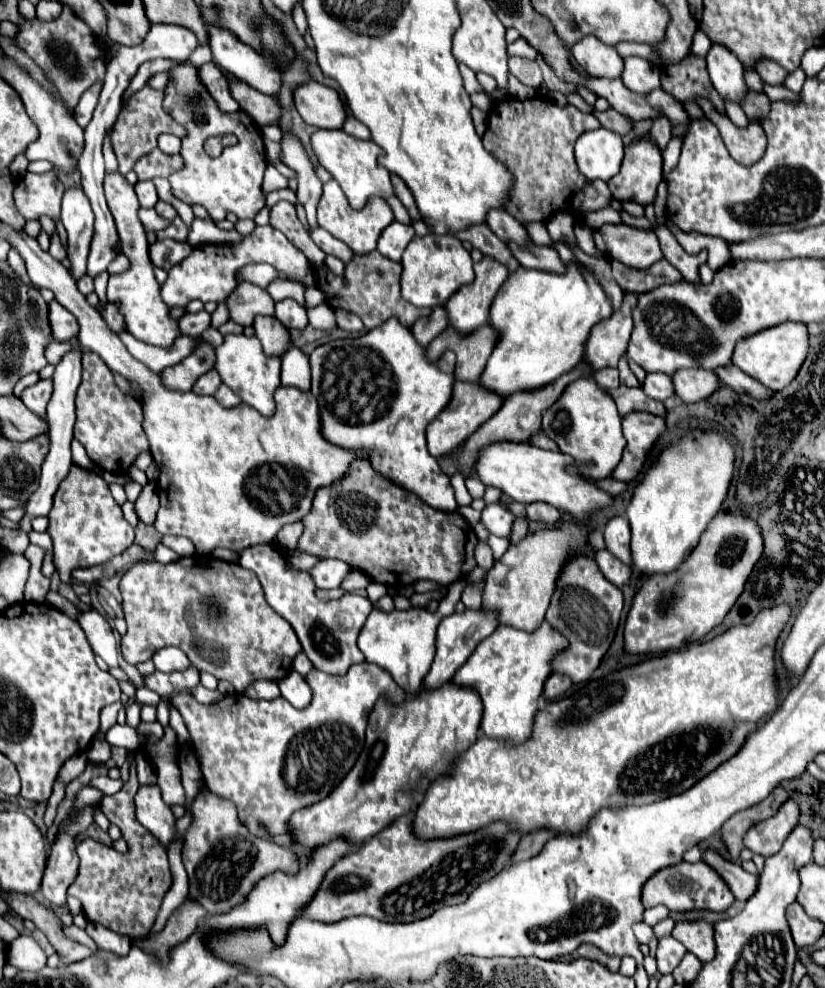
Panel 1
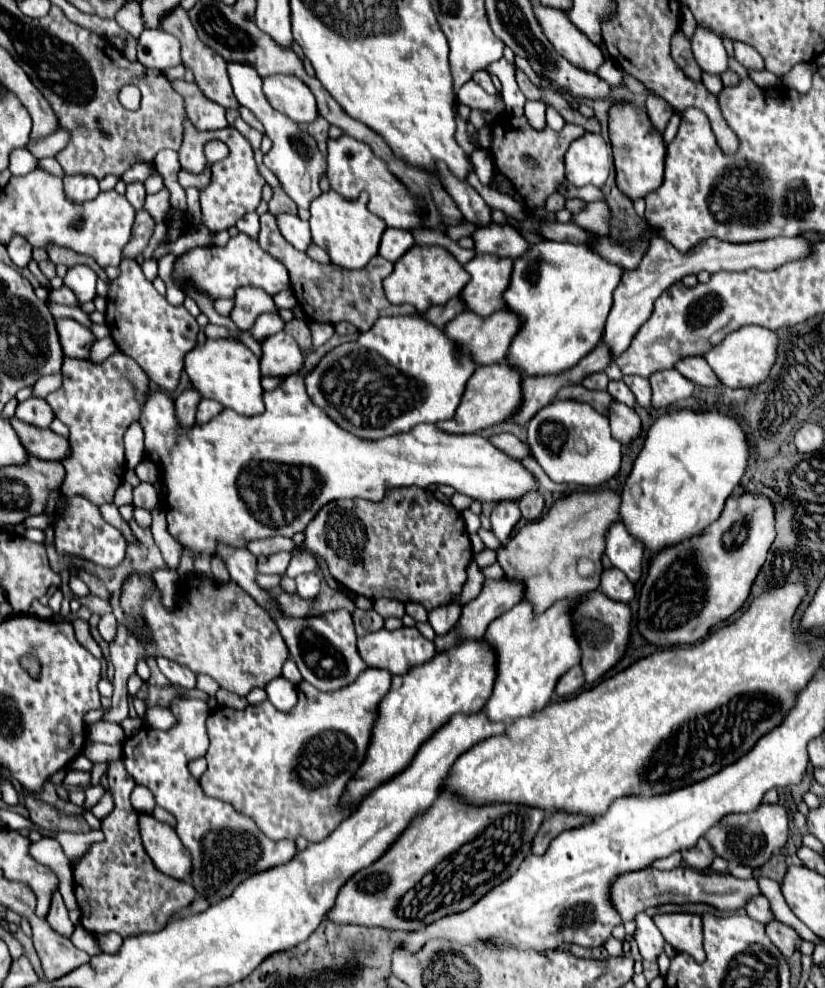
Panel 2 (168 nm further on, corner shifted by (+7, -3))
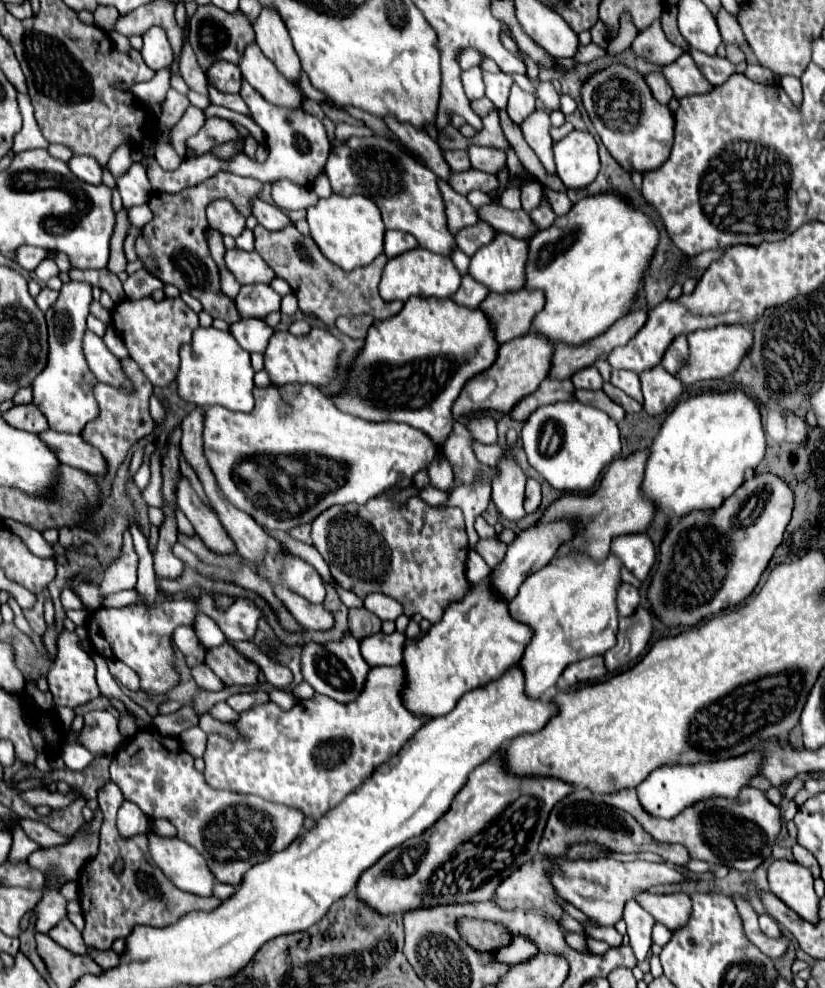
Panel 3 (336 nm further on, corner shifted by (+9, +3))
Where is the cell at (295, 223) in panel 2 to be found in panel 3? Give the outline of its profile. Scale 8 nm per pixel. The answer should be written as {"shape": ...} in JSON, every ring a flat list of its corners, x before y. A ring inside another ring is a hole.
{"shape":[[260,198,252,200,252,216,258,220,258,224,262,224,268,230,278,230,284,228,286,224,290,224,288,216,274,204,266,204]]}

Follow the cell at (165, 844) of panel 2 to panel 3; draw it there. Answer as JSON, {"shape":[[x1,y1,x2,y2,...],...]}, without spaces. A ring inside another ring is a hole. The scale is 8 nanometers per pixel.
{"shape":[[148,834,152,860,174,880,174,884,196,896,212,896,216,878,210,872,204,856,190,844,178,838,162,838]]}

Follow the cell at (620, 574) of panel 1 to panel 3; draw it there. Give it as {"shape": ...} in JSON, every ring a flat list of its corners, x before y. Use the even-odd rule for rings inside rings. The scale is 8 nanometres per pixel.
{"shape":[[620,584,618,586,618,612,620,612,620,616,632,616,634,614,634,610,636,610,636,606,640,604,640,594,638,594,638,590,634,588,634,586,630,586,630,584]]}

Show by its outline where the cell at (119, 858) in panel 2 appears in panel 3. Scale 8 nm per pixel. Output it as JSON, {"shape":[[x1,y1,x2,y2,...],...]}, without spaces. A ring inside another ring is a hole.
{"shape":[[110,782,100,790,98,804,104,814,104,822,100,828,98,854,92,860,88,860,80,872,80,906,86,920,82,938,88,948,96,948,96,950,110,950,116,938,130,936,130,932,138,924,164,928,168,924,178,922,188,912,194,910,210,912,222,902,215,897,200,898,176,888,174,882,152,862,146,834,138,834,130,840,122,840,114,824,122,802,124,800,116,784],[118,859,124,860,124,872,120,876,112,872,112,865]]}

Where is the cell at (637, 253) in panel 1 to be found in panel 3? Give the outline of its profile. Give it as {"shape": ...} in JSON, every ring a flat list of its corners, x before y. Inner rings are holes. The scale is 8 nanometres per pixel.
{"shape":[[484,204,478,210,478,218,488,222,492,228,496,228,498,232,506,232,510,236,518,236,518,238,532,238,538,230,532,224,530,216,524,210,506,210,498,204]]}

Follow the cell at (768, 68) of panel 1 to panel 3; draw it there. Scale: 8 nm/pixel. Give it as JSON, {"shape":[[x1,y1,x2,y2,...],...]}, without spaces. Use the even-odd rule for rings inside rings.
{"shape":[[724,8,718,10,716,14,716,22,718,22,718,28,720,28,720,34,726,42,732,42,732,44,742,44,744,42,744,34,742,34,742,28,738,24,738,20,734,16,730,16]]}

